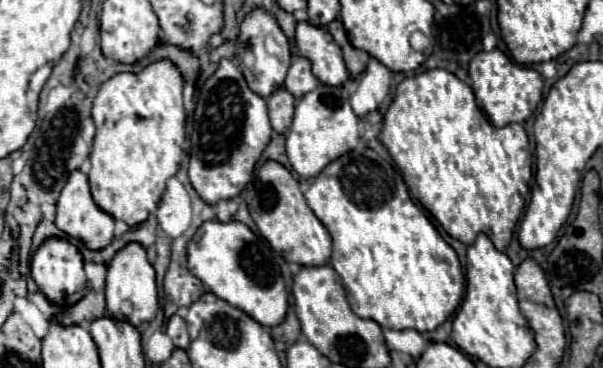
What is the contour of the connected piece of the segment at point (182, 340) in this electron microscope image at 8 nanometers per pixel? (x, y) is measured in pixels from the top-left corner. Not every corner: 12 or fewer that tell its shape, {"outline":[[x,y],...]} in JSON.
{"outline":[[181,316],[169,318],[167,336],[175,348],[189,348],[189,334]]}

